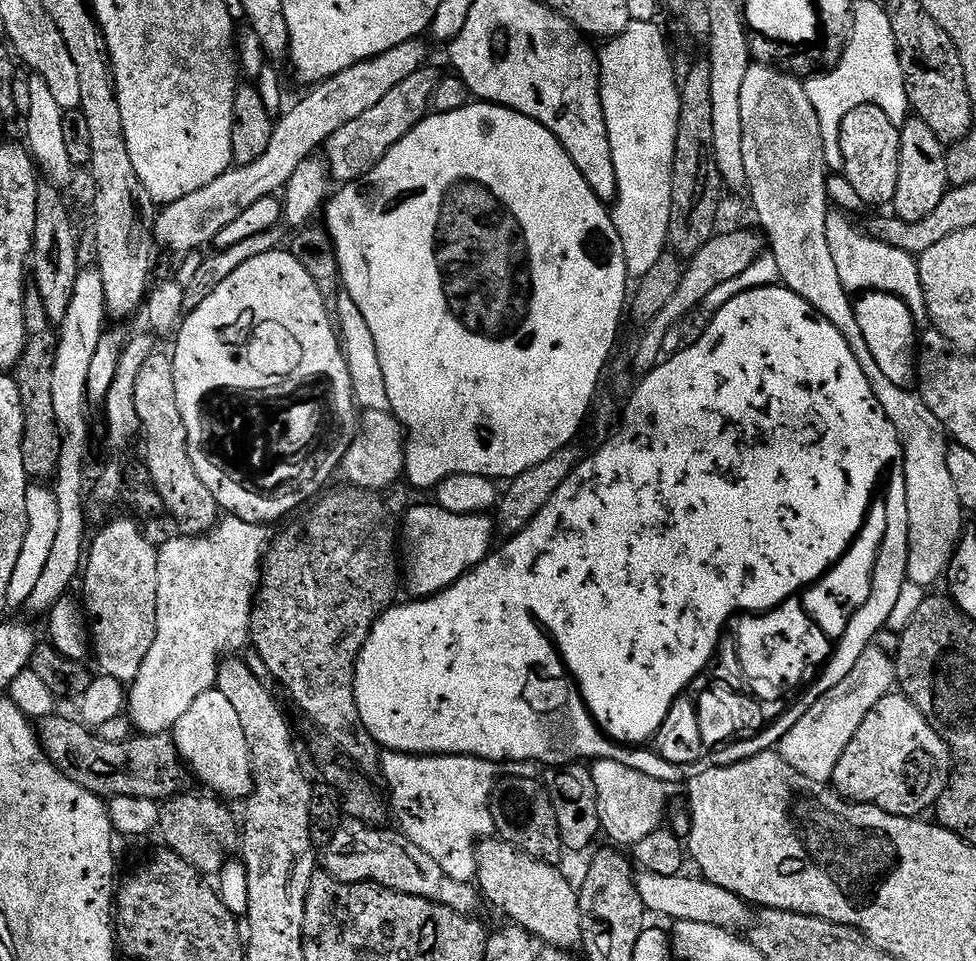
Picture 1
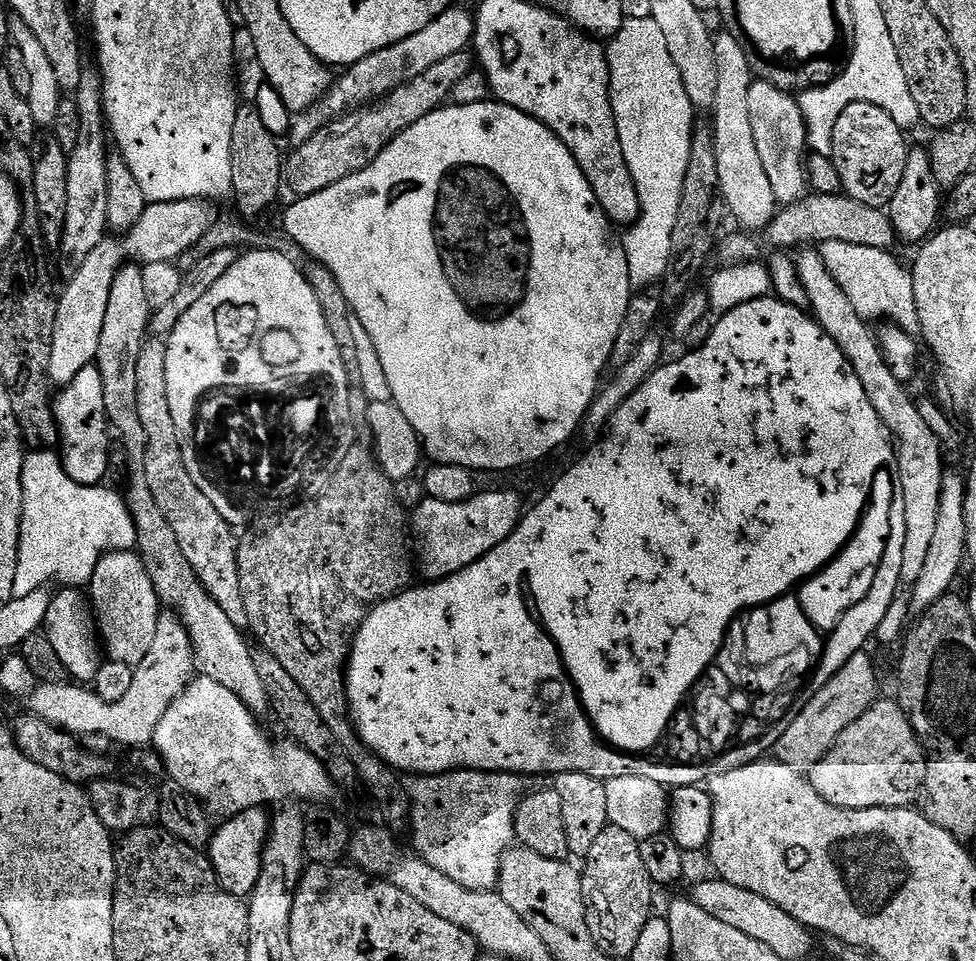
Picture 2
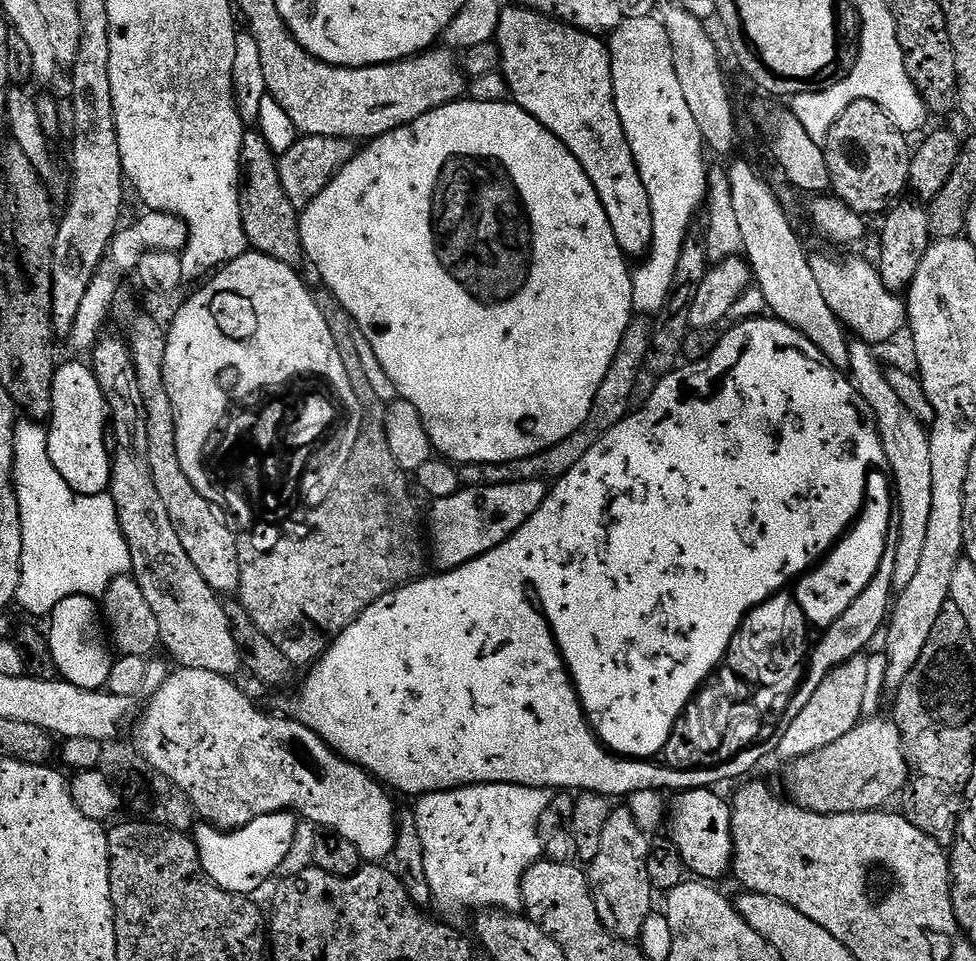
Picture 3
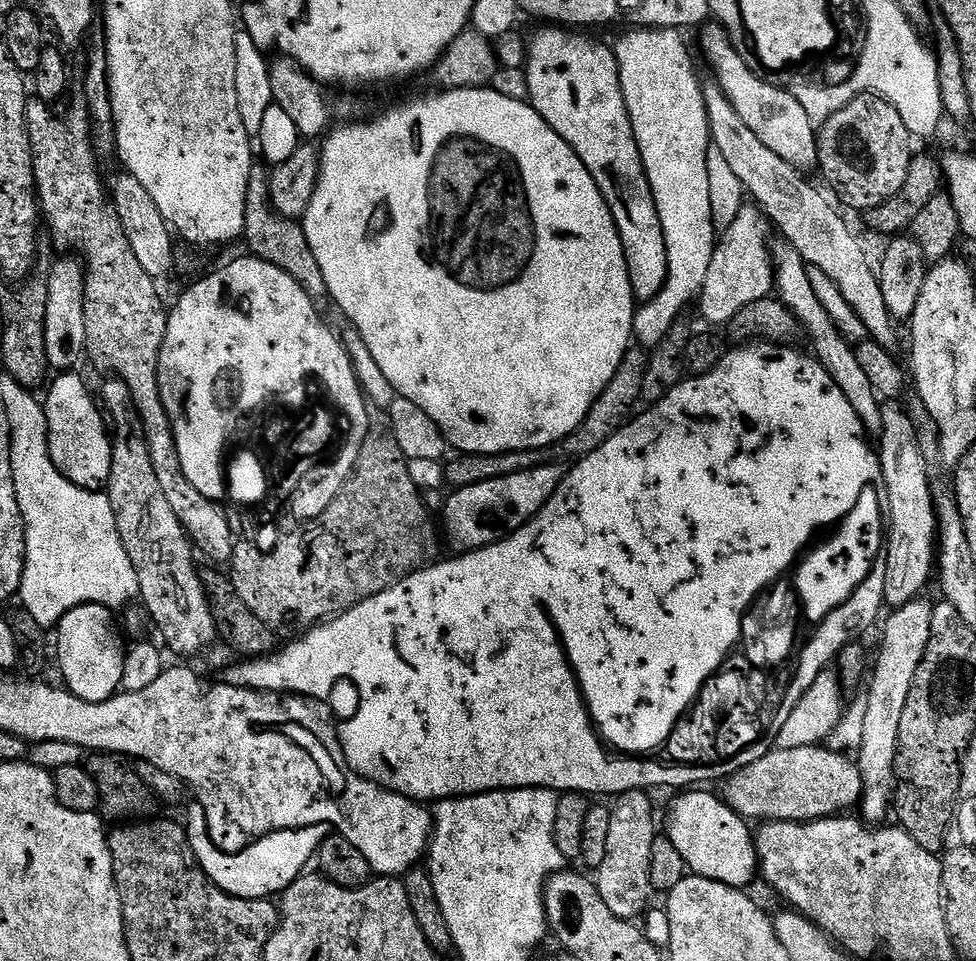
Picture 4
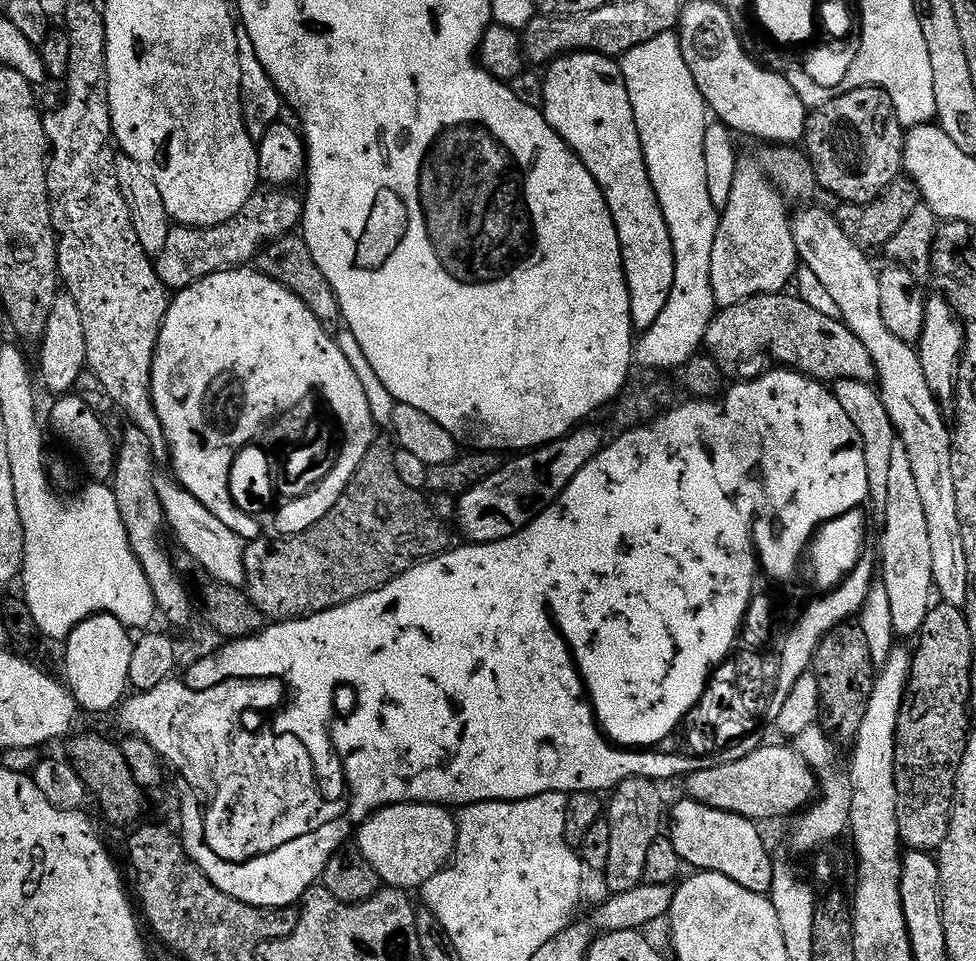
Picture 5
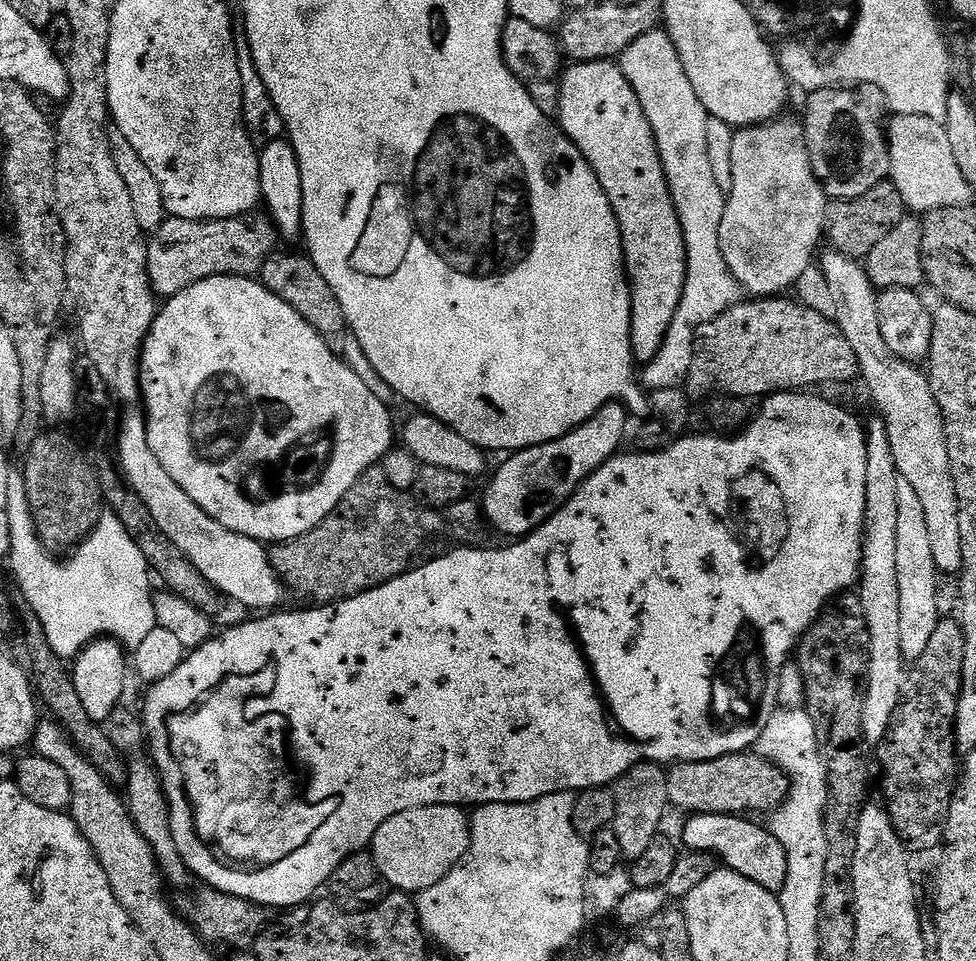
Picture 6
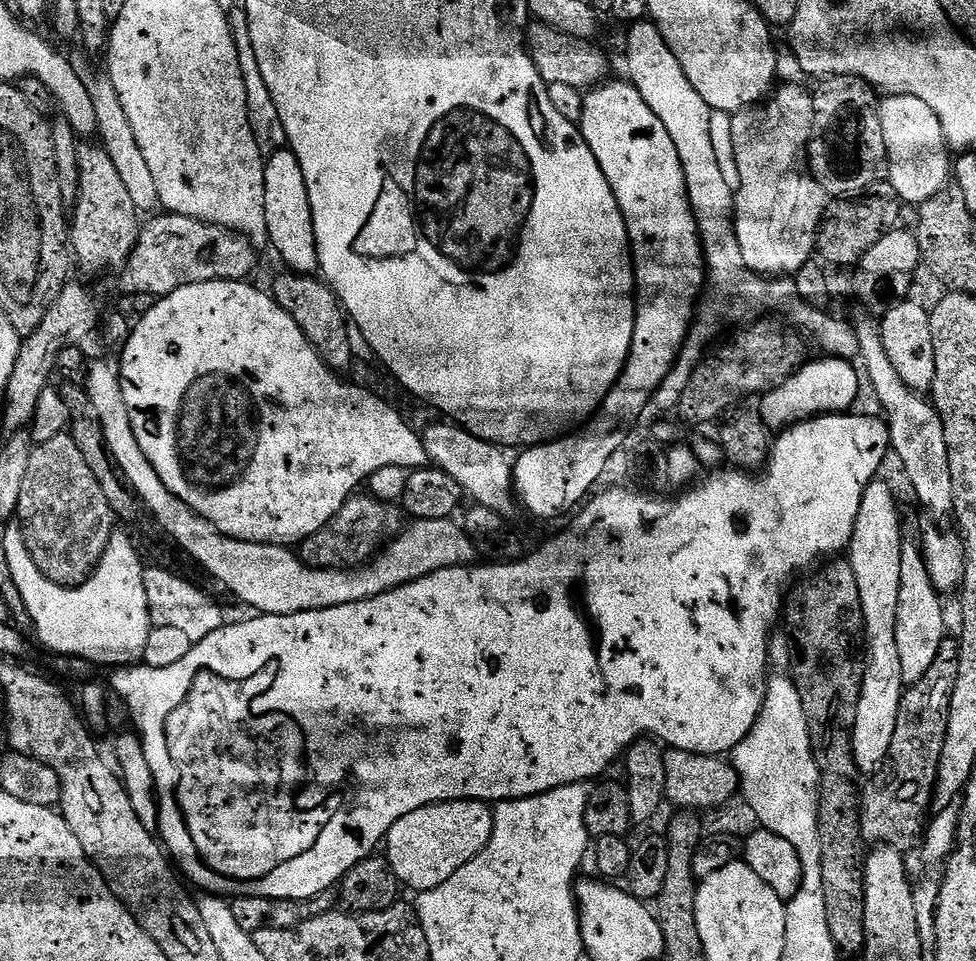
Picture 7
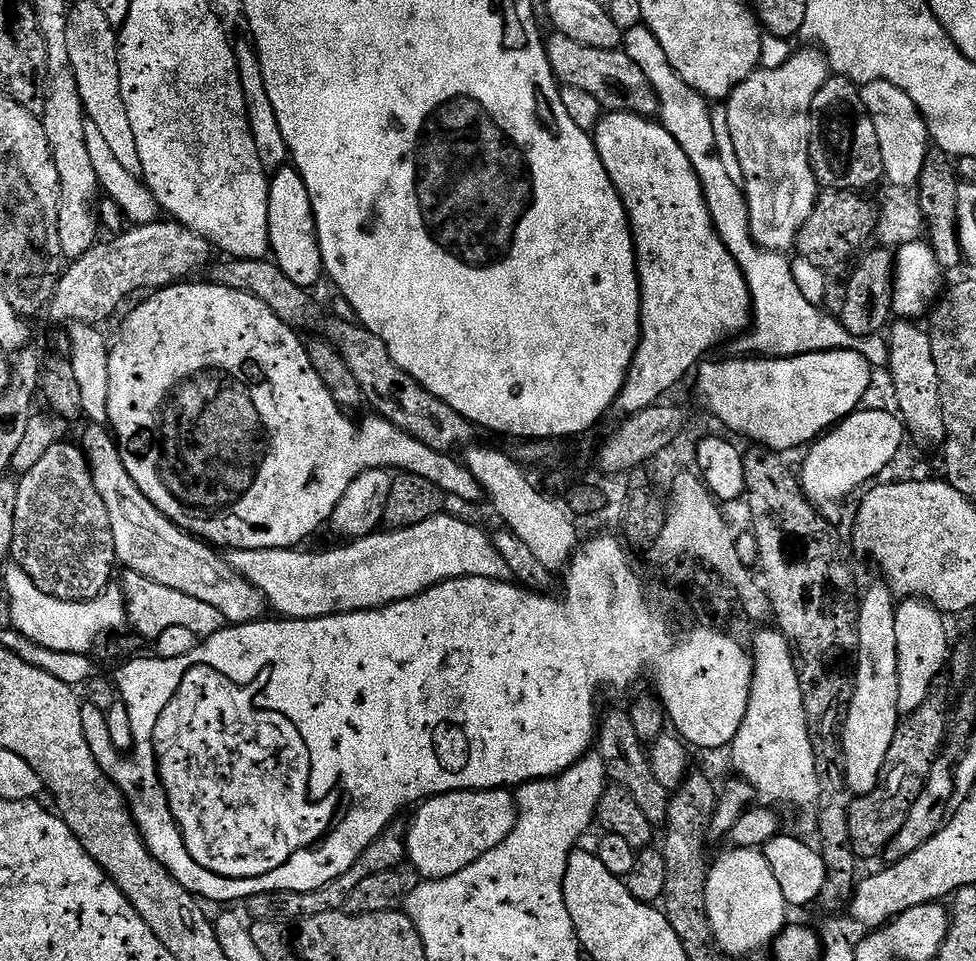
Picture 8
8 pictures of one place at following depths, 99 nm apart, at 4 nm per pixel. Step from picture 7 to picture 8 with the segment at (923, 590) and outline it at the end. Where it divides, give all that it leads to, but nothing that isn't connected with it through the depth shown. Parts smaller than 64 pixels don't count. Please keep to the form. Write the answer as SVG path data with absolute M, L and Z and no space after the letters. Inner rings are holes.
M904 598L896 605L894 634L898 634L898 706L901 713L918 710L918 706L928 701L934 690L932 683L949 663L948 628L943 619L940 609L923 598Z

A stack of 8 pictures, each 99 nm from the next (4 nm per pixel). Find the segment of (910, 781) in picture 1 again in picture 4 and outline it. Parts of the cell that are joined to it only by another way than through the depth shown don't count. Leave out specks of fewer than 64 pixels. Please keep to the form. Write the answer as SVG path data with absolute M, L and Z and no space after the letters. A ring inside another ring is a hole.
M818 744L798 750L774 747L764 758L727 777L722 787L724 803L749 822L827 820L855 809L864 793L859 763L851 755Z

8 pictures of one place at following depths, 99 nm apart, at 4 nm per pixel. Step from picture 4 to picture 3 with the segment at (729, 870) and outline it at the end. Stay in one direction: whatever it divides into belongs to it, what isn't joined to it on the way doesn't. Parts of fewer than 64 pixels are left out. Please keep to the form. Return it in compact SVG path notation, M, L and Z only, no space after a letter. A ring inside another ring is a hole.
M712 788L677 791L666 819L667 827L672 827L670 839L682 854L685 869L704 882L720 882L716 880L727 877L732 867L732 809L716 792Z

